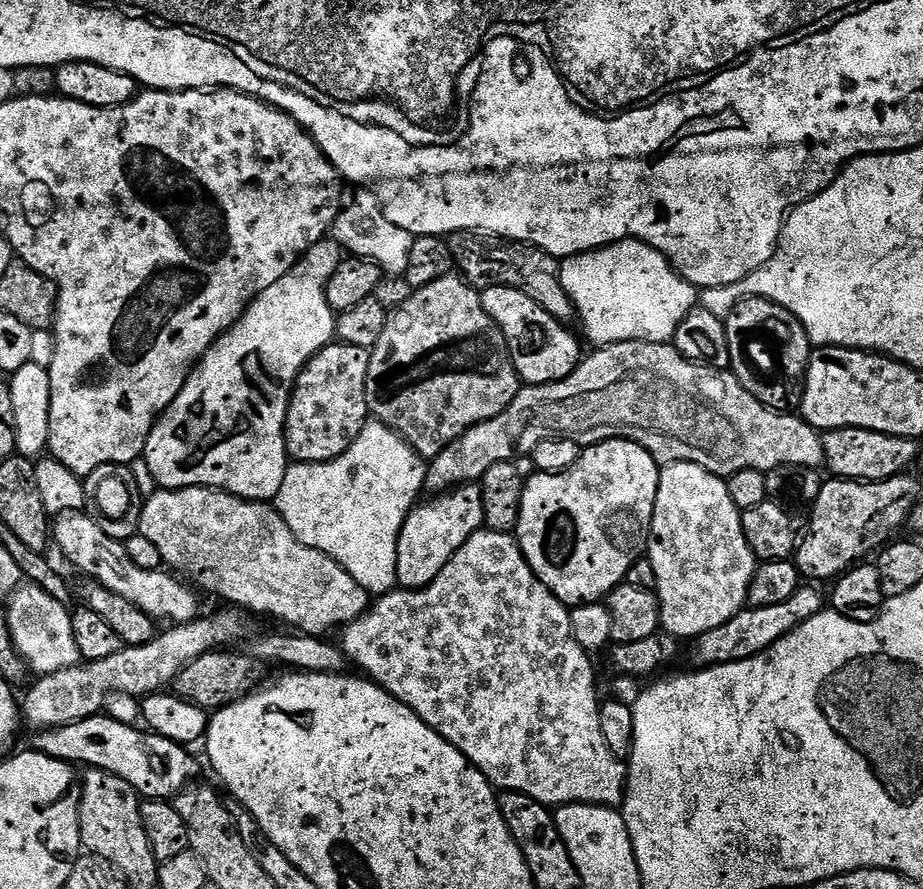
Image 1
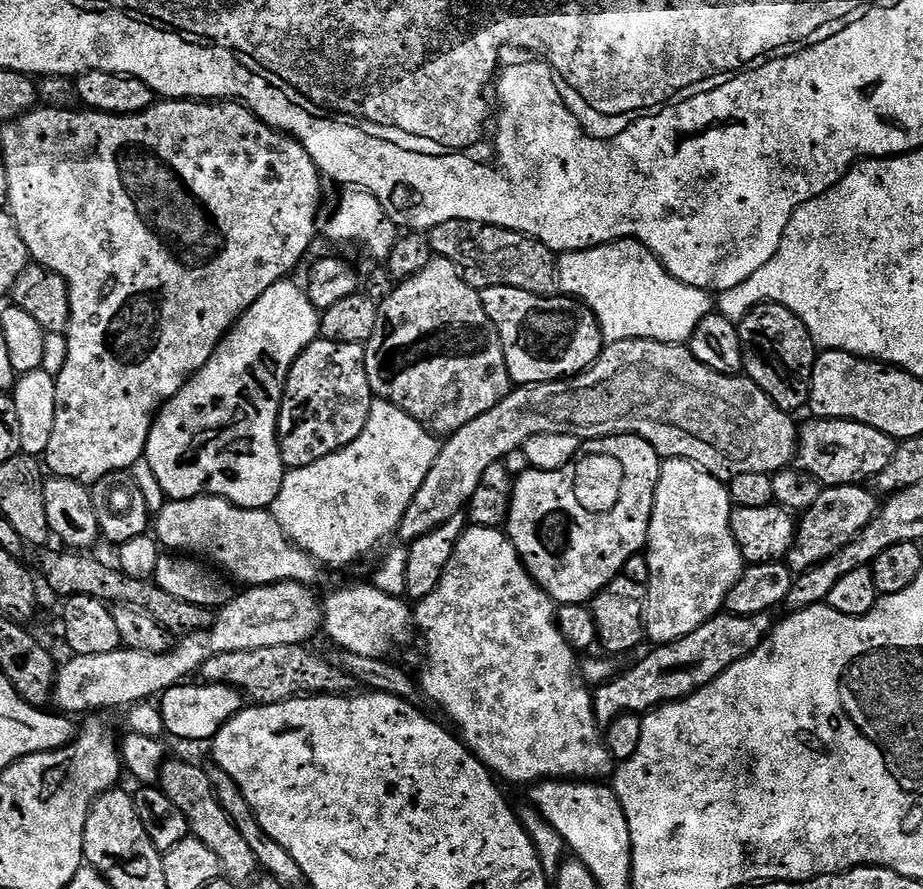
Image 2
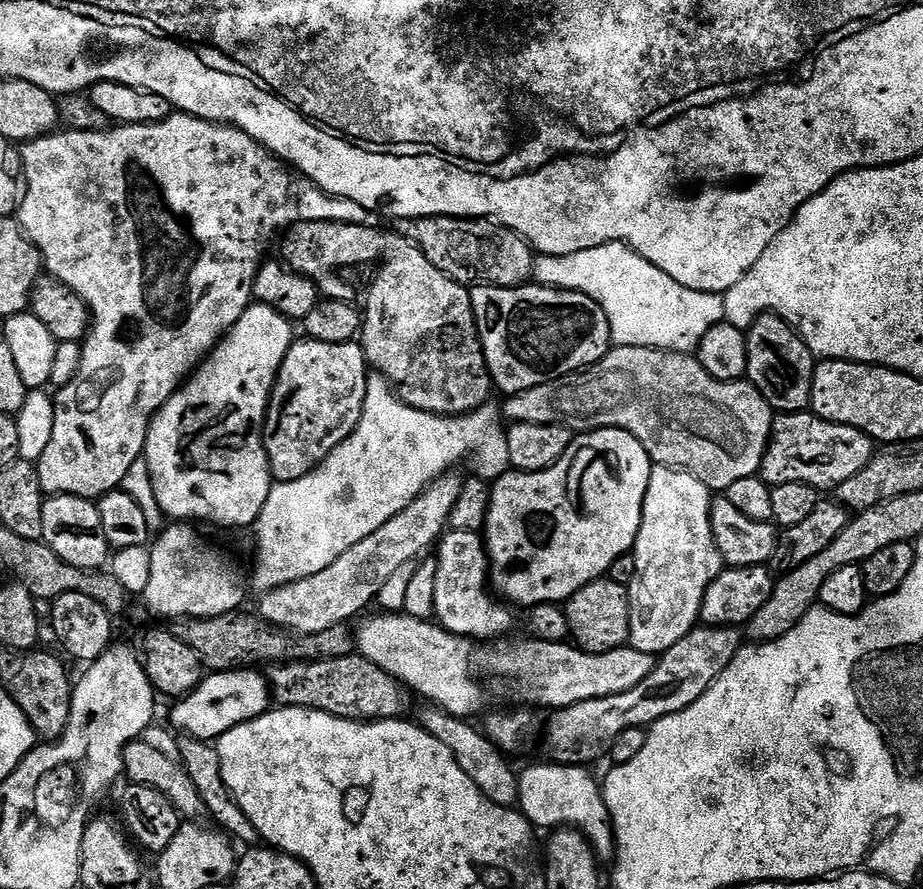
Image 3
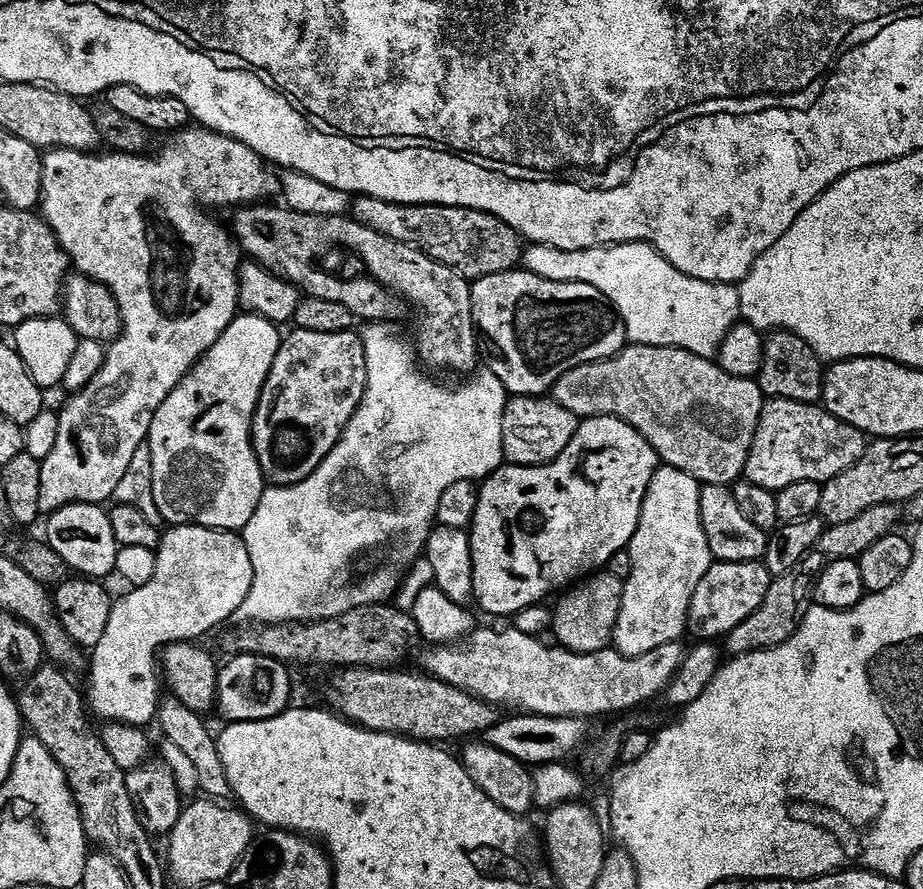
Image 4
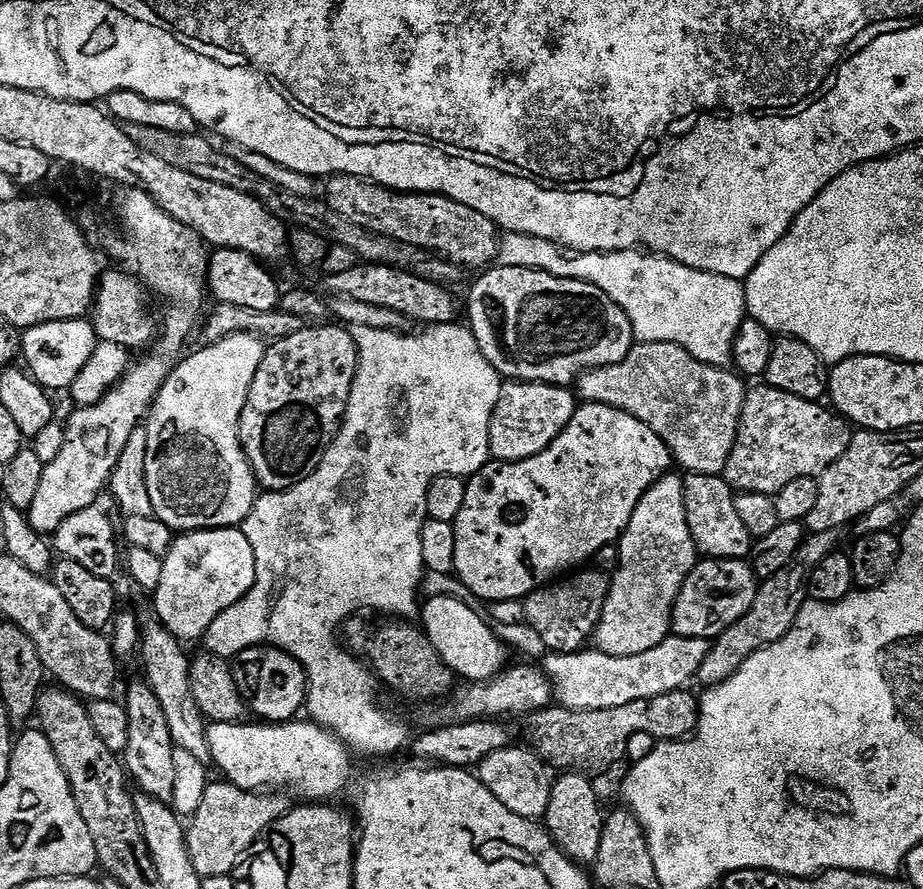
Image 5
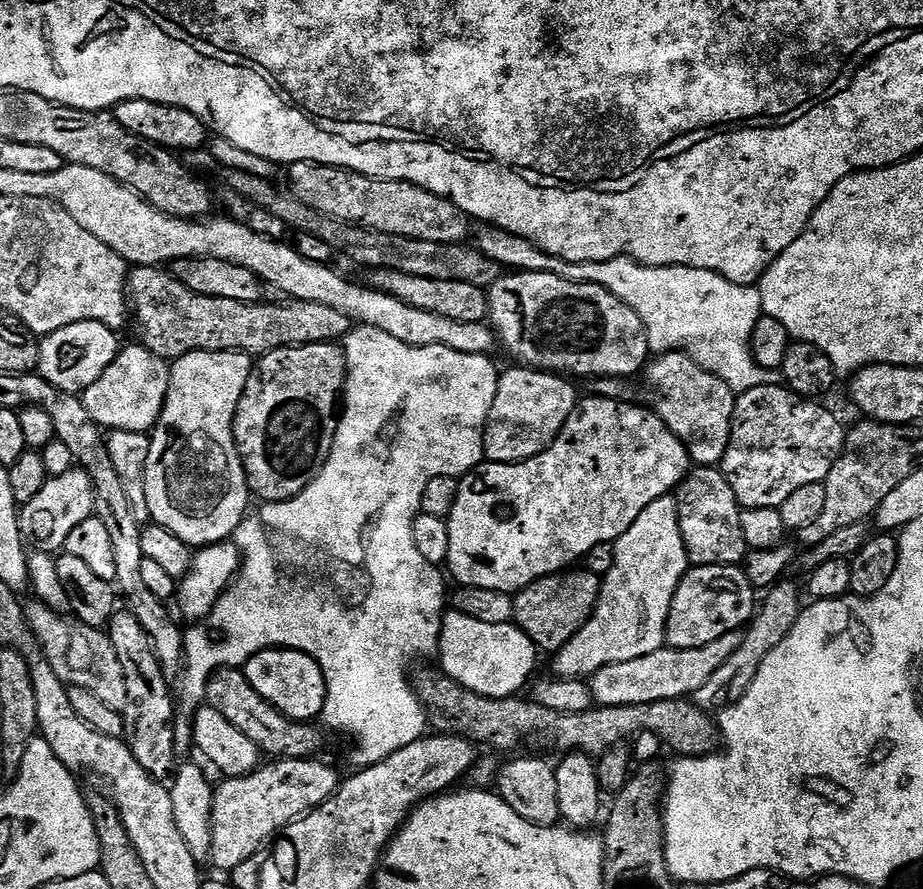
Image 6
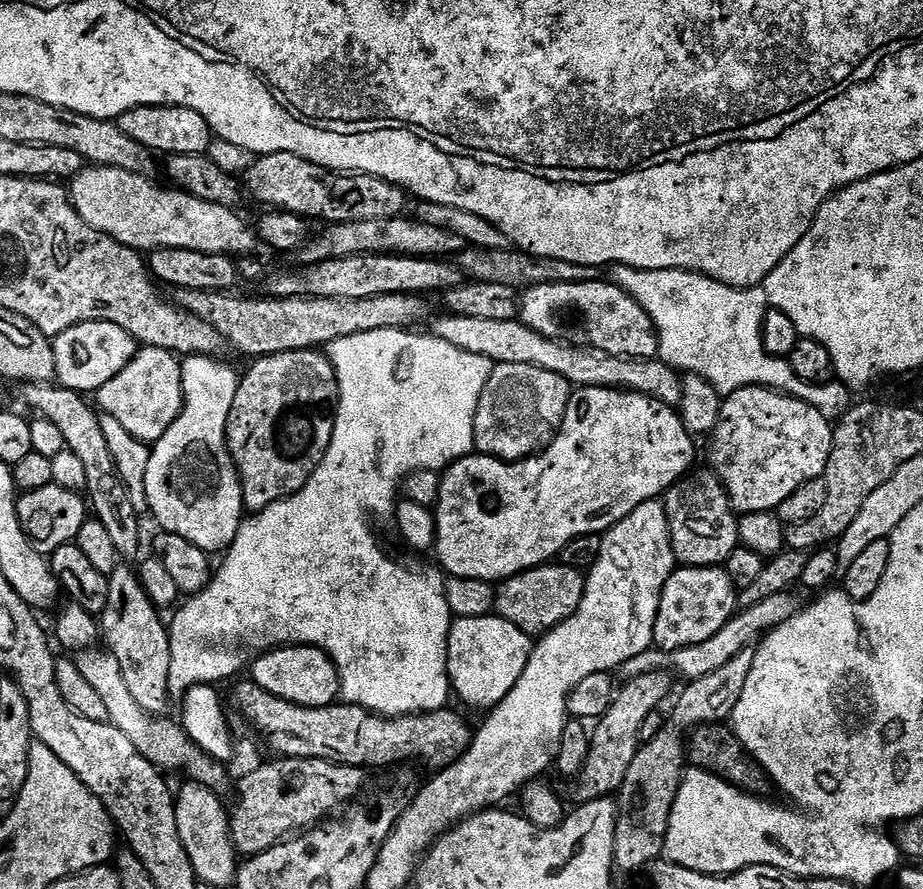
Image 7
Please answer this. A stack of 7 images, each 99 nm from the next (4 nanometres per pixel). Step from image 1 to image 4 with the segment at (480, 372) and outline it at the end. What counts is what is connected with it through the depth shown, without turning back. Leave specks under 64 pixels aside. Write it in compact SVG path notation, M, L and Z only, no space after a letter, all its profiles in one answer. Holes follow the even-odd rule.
M244 206L237 211L240 213L236 216L234 232L242 241L245 257L303 289L309 297L342 304L355 319L365 323L395 324L404 319L408 308L390 291L397 292L424 315L416 328L414 351L425 369L433 373L472 374L477 371L476 359L482 356L482 344L472 313L472 284L467 276L439 264L410 244L386 238L378 234L378 230L370 230L370 226L362 226L362 222L351 215L311 216L294 212L287 206L268 207L272 206ZM332 244L345 248L345 253L361 256L370 276L346 281L335 273L316 270L315 260L322 259Z

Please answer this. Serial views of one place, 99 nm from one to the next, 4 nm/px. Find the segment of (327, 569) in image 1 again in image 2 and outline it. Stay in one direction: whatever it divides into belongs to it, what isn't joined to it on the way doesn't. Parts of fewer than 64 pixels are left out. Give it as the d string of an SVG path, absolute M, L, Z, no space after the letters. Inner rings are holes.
M221 496L168 500L164 506L154 516L154 535L157 541L169 553L187 554L209 565L217 564L226 575L233 576L238 583L244 584L240 586L261 588L287 580L312 586L320 576L321 565L288 539L271 511L263 508L240 508L223 500ZM367 582L367 584L352 584L349 586L349 588L342 589L341 592L329 602L329 604L326 604L326 607L324 608L324 618L322 621L323 635L328 635L329 638L337 644L337 649L349 652L350 654L358 654L362 658L387 657L389 655L387 652L392 652L399 646L399 644L406 643L407 640L411 638L412 632L414 633L414 612L411 607L407 608L407 606L403 604L404 602L405 601L399 596L391 596L388 593L384 593L382 590L376 588L376 585L374 585L372 582Z

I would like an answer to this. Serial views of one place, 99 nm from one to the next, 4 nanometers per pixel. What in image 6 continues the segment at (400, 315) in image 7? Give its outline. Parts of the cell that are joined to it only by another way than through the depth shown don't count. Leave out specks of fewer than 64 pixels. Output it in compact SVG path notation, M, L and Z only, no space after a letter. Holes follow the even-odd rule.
M133 267L128 273L126 283L126 295L128 298L128 306L130 309L130 320L134 325L136 323L136 332L140 335L139 343L150 349L154 355L162 357L163 360L169 362L182 358L191 352L246 352L253 358L265 356L267 352L273 352L279 348L294 348L297 344L326 344L329 342L343 341L344 337L350 331L350 321L346 314L342 314L342 310L334 310L334 306L324 306L322 302L306 302L305 300L285 299L285 304L264 304L265 302L257 302L247 304L246 302L234 302L230 298L210 298L202 294L194 294L194 290L190 290L186 286L182 286L182 282L178 282L171 271L165 270L163 267L154 268Z

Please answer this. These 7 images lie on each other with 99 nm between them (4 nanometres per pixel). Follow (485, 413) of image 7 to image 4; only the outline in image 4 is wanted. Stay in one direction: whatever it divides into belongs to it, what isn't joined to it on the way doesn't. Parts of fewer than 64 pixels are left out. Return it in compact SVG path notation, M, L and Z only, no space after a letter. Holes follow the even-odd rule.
M543 396L513 397L503 415L503 452L508 464L536 467L560 456L573 440L581 419L555 400Z

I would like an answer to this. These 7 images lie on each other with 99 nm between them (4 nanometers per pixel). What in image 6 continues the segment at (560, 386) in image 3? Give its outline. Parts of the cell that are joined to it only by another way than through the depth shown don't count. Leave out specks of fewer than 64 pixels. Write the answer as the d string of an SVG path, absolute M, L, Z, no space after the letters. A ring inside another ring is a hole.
M661 352L655 359L647 365L646 372L648 370L649 386L656 391L656 396L660 399L657 404L654 404L656 415L660 416L664 425L683 442L684 449L697 465L719 465L724 459L728 439L732 433L732 414L736 409L736 396L732 389L726 386L726 382L722 382L722 378L698 366L698 362L694 362L686 352Z

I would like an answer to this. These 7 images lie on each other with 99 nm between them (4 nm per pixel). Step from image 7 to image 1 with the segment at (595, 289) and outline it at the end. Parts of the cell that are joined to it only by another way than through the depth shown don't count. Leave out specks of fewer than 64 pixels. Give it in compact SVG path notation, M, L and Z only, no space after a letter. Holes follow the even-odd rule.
M506 286L485 288L480 292L480 301L492 323L500 327L508 340L516 373L525 385L550 384L564 380L581 364L582 353L580 354L580 344L576 341L575 334L525 292Z

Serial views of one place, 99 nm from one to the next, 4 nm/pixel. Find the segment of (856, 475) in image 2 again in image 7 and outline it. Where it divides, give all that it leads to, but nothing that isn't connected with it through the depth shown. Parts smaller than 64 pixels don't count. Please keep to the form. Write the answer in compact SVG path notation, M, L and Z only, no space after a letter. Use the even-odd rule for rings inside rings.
M757 386L743 388L723 397L720 421L710 434L712 445L708 448L708 460L712 463L709 464L711 471L715 472L728 492L732 511L737 514L775 512L779 504L786 502L786 498L798 490L798 486L821 479L832 453L833 431L829 417L822 415L814 406L793 396L786 396L783 392Z

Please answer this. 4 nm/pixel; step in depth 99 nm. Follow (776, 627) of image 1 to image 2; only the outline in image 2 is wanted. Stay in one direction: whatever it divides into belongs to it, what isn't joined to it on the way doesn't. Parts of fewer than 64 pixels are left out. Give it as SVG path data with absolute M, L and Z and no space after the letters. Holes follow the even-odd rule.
M767 612L757 616L721 614L707 620L698 630L694 630L694 634L686 634L686 638L653 647L653 652L642 657L629 672L621 676L613 675L595 689L597 724L607 726L622 715L647 714L661 704L672 704L693 696L699 688L705 688L714 682L714 678L730 670L734 662L758 650L774 627L772 618Z

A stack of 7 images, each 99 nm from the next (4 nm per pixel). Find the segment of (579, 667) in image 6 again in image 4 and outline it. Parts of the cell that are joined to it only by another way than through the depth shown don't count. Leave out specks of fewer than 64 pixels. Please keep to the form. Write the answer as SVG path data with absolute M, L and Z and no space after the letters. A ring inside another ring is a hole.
M660 466L657 467L654 478L646 490L638 530L634 530L634 538L627 546L630 558L633 559L633 573L624 581L622 610L618 616L614 637L615 651L621 652L623 656L650 654L650 650L658 650L658 646L675 644L681 639L680 635L685 635L694 590L698 590L698 582L706 578L714 563L710 542L702 526L701 487L700 481L695 480L690 474L677 468Z

